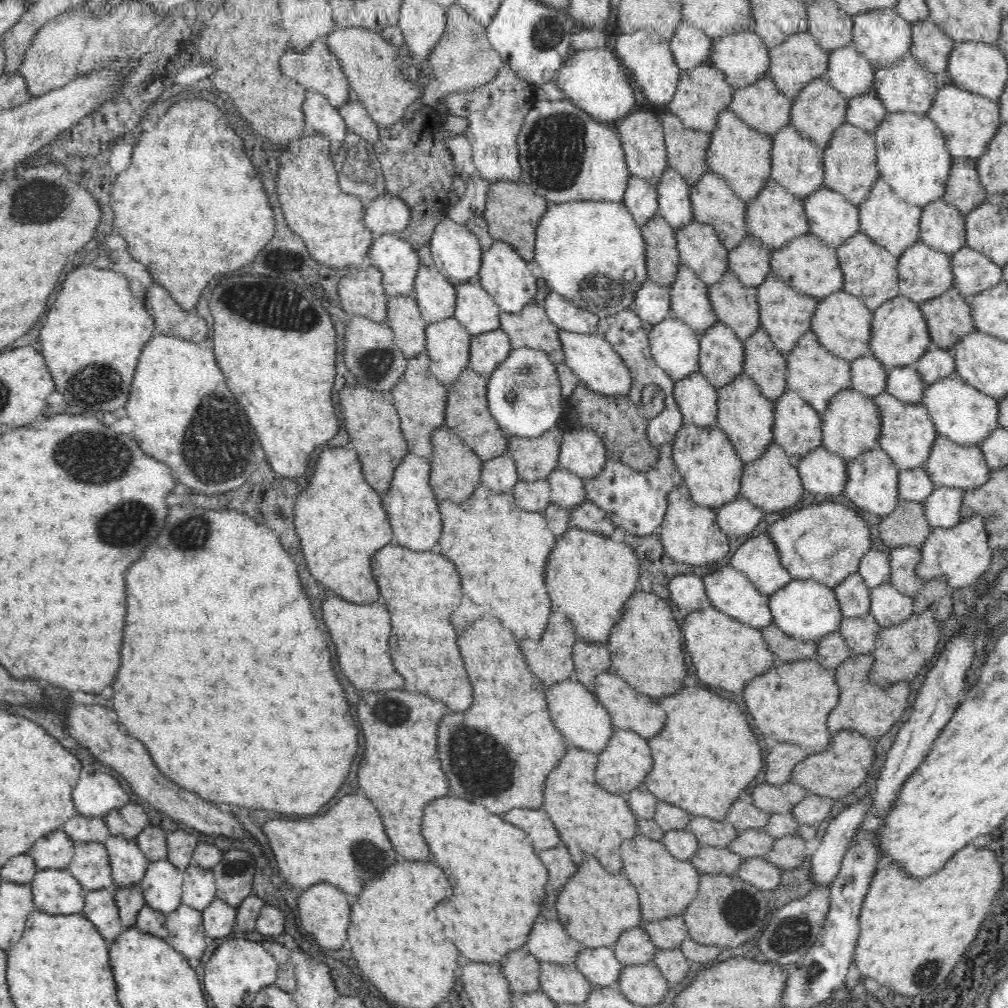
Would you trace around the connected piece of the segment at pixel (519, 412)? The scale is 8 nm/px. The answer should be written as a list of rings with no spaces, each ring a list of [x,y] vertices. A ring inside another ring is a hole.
[[[518,347],[509,352],[487,378],[487,405],[493,420],[508,436],[532,439],[558,426],[562,404],[560,381],[554,363],[544,351]]]

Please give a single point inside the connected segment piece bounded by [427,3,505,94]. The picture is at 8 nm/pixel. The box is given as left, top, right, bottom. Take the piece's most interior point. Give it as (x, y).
(463, 60)

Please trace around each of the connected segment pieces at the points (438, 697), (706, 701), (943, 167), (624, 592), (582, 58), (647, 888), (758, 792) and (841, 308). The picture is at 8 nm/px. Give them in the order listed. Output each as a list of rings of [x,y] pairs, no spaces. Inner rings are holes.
[[[392,542],[388,546],[384,546],[380,552],[374,554],[372,558],[372,574],[374,578],[378,580],[378,586],[380,586],[380,594],[382,598],[386,600],[386,606],[392,614],[392,634],[390,634],[390,656],[394,660],[394,666],[396,670],[404,676],[406,684],[410,684],[412,688],[416,688],[423,695],[427,695],[436,701],[444,703],[450,712],[462,711],[464,706],[468,706],[468,702],[472,702],[472,686],[468,686],[468,674],[464,674],[464,662],[460,662],[460,650],[456,650],[456,630],[450,622],[450,616],[452,616],[452,610],[460,604],[460,576],[456,572],[456,566],[452,566],[452,562],[448,562],[444,556],[440,554],[434,554],[434,552],[416,552],[415,550],[410,550],[408,547],[403,547],[402,545],[396,544],[392,546]]]
[[[684,688],[678,694],[660,700],[660,708],[666,712],[664,730],[648,742],[652,748],[653,766],[645,776],[643,787],[655,794],[659,801],[680,807],[690,815],[724,821],[729,808],[739,800],[740,794],[752,784],[762,770],[762,750],[752,734],[746,714],[734,704],[708,690]]]
[[[909,111],[888,113],[888,116],[884,118],[884,122],[881,122],[874,132],[874,143],[879,176],[892,187],[892,190],[900,198],[920,207],[943,198],[945,184],[951,171],[953,156],[947,149],[947,144],[941,130],[928,116],[918,115]]]
[[[570,528],[558,536],[546,563],[546,586],[552,608],[562,610],[572,620],[580,640],[606,645],[624,603],[639,590],[639,566],[637,554],[622,538]]]
[[[589,48],[566,56],[564,65],[556,72],[556,84],[573,106],[584,110],[598,123],[615,126],[636,110],[636,96],[616,54],[605,48]]]
[[[636,834],[621,844],[621,857],[624,864],[622,873],[637,890],[644,922],[683,916],[684,910],[699,893],[702,873],[690,861],[672,856],[663,843]]]
[[[764,782],[755,787],[752,798],[753,804],[767,814],[786,814],[798,804],[808,792],[794,782],[782,785],[769,785]]]
[[[840,290],[818,302],[811,318],[811,330],[816,333],[820,344],[824,345],[833,355],[851,362],[871,354],[869,340],[871,339],[872,319],[873,311],[864,304],[861,298]]]

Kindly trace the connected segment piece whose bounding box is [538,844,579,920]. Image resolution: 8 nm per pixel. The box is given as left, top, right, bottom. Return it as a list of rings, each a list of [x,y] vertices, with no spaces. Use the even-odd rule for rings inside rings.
[[[560,844],[553,849],[538,851],[541,861],[548,869],[549,879],[545,886],[545,903],[542,905],[541,914],[546,919],[559,918],[555,907],[559,892],[563,886],[574,876],[576,872],[576,862],[579,859],[574,858],[569,848]]]

